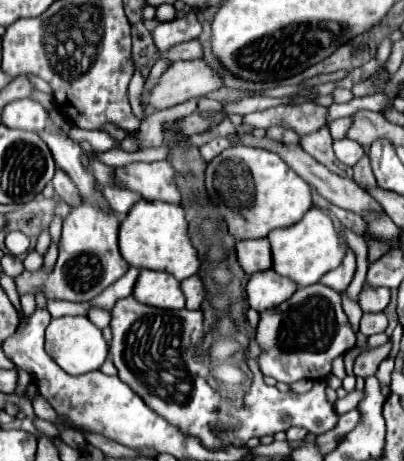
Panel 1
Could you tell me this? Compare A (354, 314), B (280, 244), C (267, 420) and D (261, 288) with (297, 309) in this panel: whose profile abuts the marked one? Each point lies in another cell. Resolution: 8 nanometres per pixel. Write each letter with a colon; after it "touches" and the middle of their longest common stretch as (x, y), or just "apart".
A: touches (346, 314)
B: touches (309, 285)
C: touches (259, 367)
D: touches (281, 302)

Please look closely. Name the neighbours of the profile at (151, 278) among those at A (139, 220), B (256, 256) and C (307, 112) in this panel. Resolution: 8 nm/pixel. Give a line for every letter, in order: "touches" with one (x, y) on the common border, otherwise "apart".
A: touches (163, 270)
B: apart
C: apart

